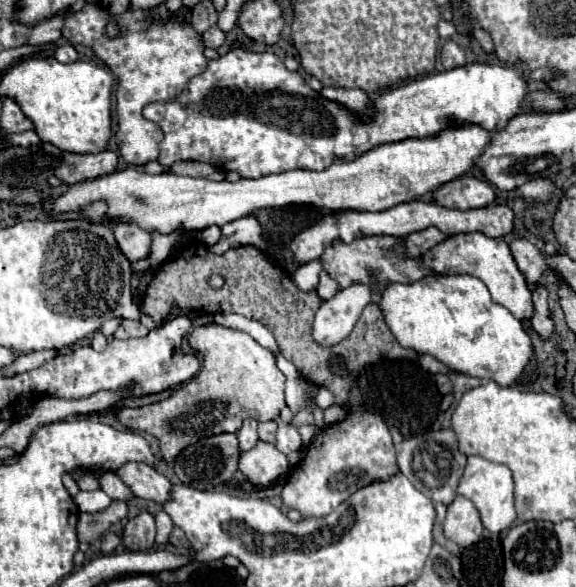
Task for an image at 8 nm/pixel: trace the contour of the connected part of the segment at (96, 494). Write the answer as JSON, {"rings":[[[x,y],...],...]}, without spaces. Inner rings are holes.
{"rings":[[[96,489],[96,491],[78,491],[78,495],[74,497],[74,503],[78,505],[80,511],[96,513],[106,509],[112,503],[112,499],[102,489]]]}

